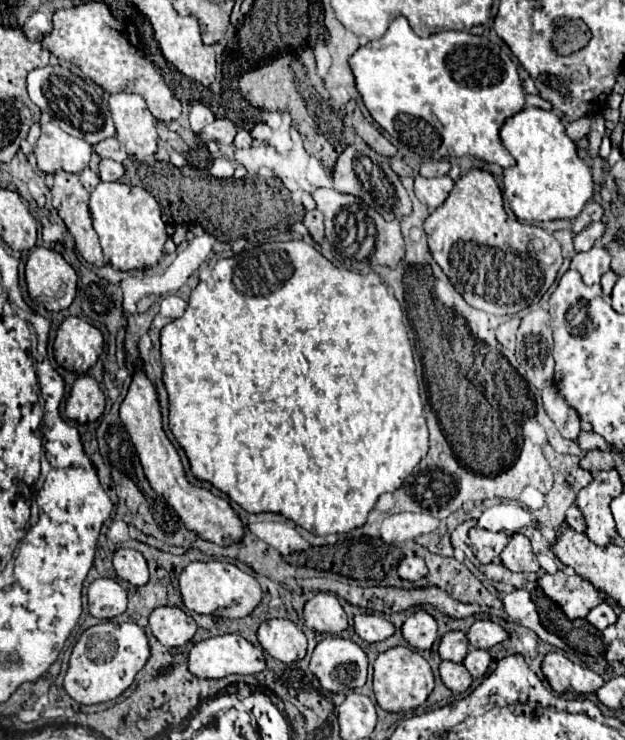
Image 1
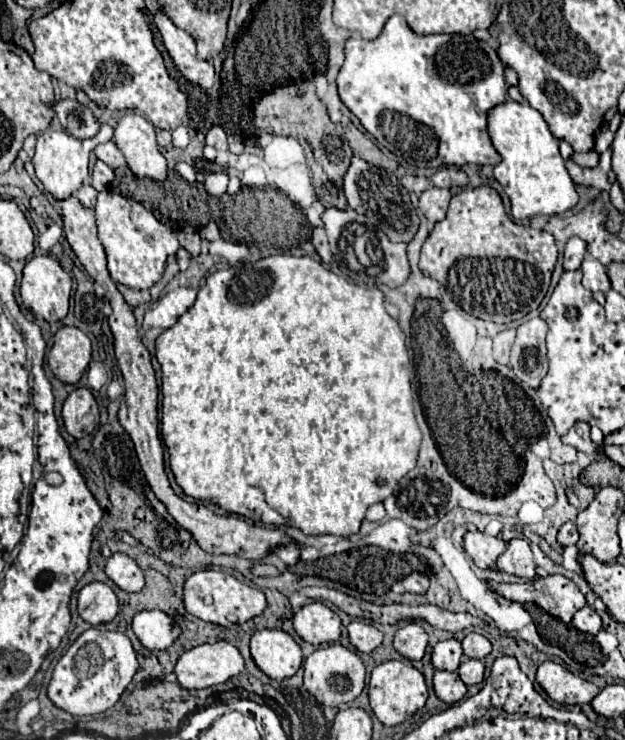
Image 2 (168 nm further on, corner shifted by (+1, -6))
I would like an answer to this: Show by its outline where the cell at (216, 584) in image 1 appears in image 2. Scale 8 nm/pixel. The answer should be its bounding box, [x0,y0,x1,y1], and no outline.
[184,570,266,626]

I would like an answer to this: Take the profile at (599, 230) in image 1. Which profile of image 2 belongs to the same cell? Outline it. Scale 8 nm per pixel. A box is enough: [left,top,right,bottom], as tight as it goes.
[564,236,586,270]

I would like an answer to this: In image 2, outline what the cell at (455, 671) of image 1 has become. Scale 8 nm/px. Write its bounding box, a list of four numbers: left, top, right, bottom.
[434,670,468,704]

